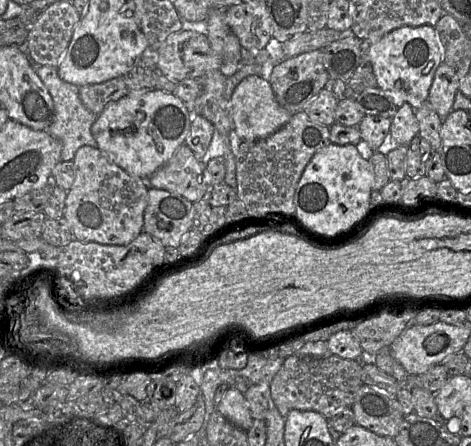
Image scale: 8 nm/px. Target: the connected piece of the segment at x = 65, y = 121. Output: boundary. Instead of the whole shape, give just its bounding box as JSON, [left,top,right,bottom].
[34,65,98,161]

